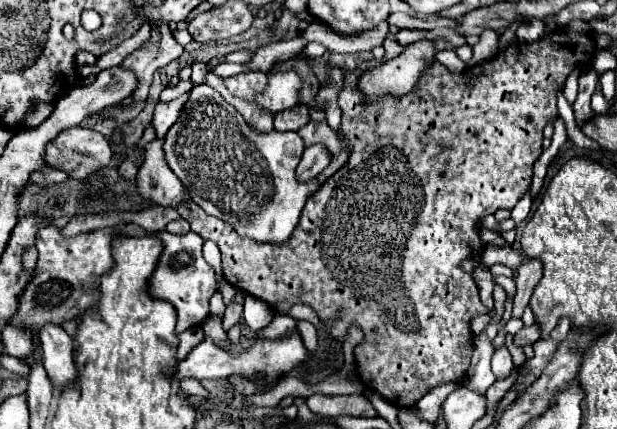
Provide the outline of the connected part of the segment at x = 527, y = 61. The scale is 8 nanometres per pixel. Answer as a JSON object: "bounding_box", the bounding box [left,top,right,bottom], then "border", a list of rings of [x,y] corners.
{"bounding_box":[178,20,594,408],"border":[[[582,20],[570,22],[566,28],[558,28],[546,36],[540,38],[542,42],[514,42],[510,44],[504,52],[496,54],[494,58],[486,60],[484,64],[476,64],[472,68],[466,68],[460,74],[452,74],[448,72],[440,62],[434,62],[430,66],[430,70],[422,76],[420,84],[406,96],[402,98],[382,98],[380,102],[370,104],[366,110],[362,108],[362,98],[360,92],[356,90],[356,82],[360,78],[360,72],[346,72],[344,78],[344,88],[340,90],[338,96],[338,104],[342,108],[342,128],[340,134],[336,134],[326,122],[312,122],[312,119],[304,128],[298,130],[298,134],[302,136],[305,146],[313,144],[324,144],[328,146],[328,150],[332,154],[338,154],[342,150],[348,150],[348,160],[346,164],[332,174],[316,194],[312,194],[306,202],[306,206],[302,208],[302,216],[298,226],[294,228],[294,234],[290,236],[288,242],[284,244],[256,244],[250,242],[248,238],[240,238],[236,234],[236,230],[226,224],[224,220],[218,220],[214,216],[208,216],[202,208],[198,208],[198,204],[194,204],[192,200],[186,200],[184,204],[178,206],[178,212],[184,220],[188,220],[190,228],[200,234],[204,240],[214,240],[216,246],[222,252],[222,270],[224,270],[224,278],[244,290],[246,294],[266,302],[268,306],[274,308],[276,314],[288,314],[288,310],[294,304],[306,304],[310,306],[318,318],[328,326],[330,334],[344,342],[346,334],[350,330],[350,326],[360,326],[362,328],[362,342],[354,348],[354,360],[356,360],[356,374],[360,378],[360,382],[368,388],[372,388],[374,392],[378,392],[384,400],[388,400],[390,404],[398,406],[398,408],[410,408],[414,406],[426,392],[430,392],[434,386],[444,384],[444,382],[462,382],[462,378],[466,376],[466,370],[470,366],[470,356],[474,350],[472,344],[472,332],[470,332],[470,320],[478,314],[486,314],[486,306],[480,302],[478,296],[478,286],[474,280],[474,272],[466,272],[462,270],[462,262],[466,258],[474,258],[474,256],[482,256],[484,252],[484,242],[480,238],[480,230],[478,230],[478,220],[482,220],[488,214],[494,214],[500,208],[512,208],[512,204],[516,204],[520,200],[520,196],[528,190],[530,178],[532,178],[532,164],[536,162],[536,158],[542,154],[542,130],[548,122],[548,118],[558,116],[556,110],[556,90],[564,88],[564,80],[566,76],[574,70],[586,70],[592,64],[592,50],[594,50],[594,38],[588,34],[588,26]]]}

